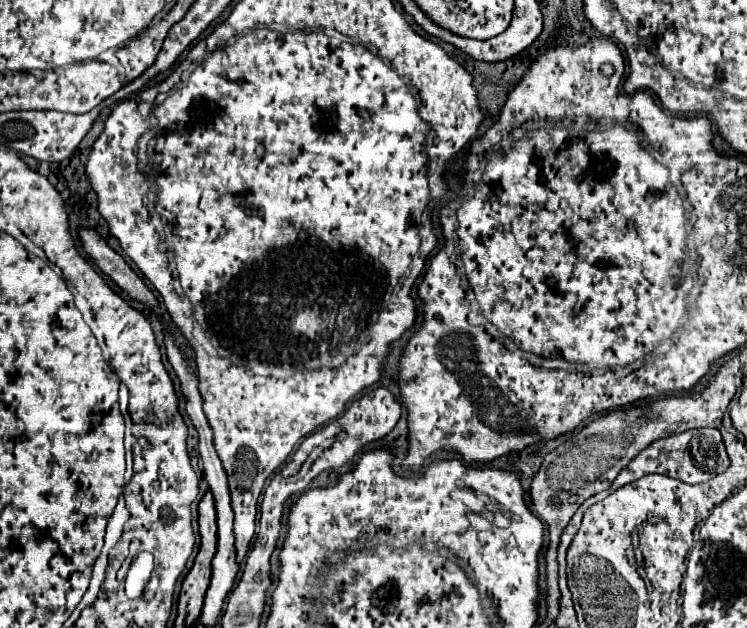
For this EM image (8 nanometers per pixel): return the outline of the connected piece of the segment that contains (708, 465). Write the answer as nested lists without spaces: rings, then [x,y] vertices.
[[[698,428],[698,430],[686,430],[684,434],[672,434],[664,440],[656,440],[652,442],[646,450],[642,450],[620,474],[618,478],[614,480],[614,484],[600,492],[598,498],[604,500],[614,488],[620,488],[620,486],[626,486],[646,474],[664,474],[664,476],[670,476],[670,478],[676,478],[676,480],[682,480],[686,484],[700,484],[700,482],[706,482],[718,474],[722,474],[726,468],[730,466],[730,458],[724,450],[724,442],[722,442],[722,436],[720,436],[720,430],[716,428]]]

